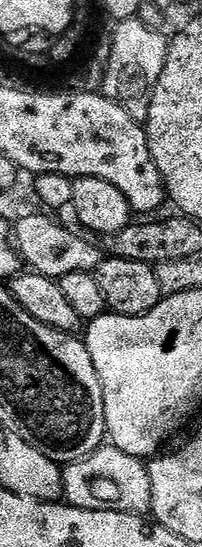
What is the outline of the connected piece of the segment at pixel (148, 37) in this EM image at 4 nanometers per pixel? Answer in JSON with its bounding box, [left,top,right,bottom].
[102,17,170,123]

